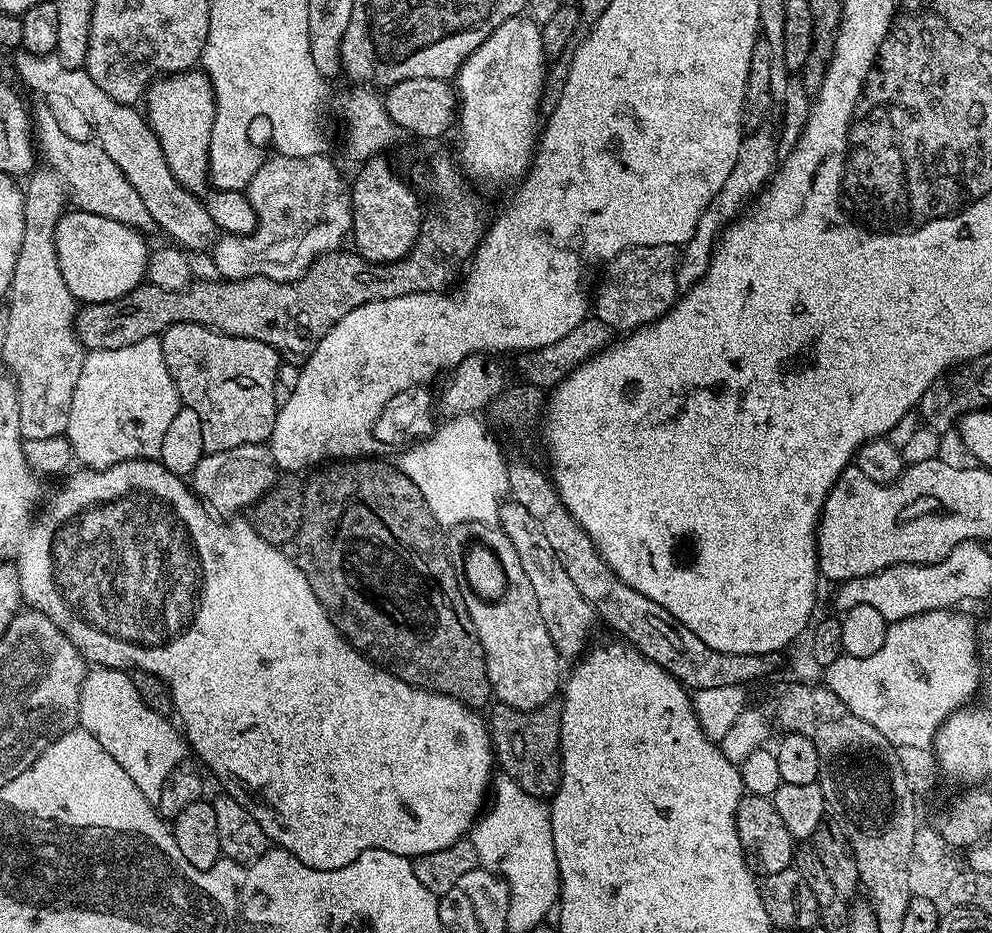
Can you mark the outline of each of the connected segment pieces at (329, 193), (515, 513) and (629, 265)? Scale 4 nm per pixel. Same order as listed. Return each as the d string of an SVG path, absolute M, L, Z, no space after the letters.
M277 155L277 160L265 159L261 163L260 168L252 175L252 181L248 184L246 195L250 206L256 215L256 226L251 234L224 234L215 241L214 247L211 249L210 255L213 262L217 266L217 270L221 277L229 280L240 280L240 268L244 268L244 272L248 272L248 260L260 260L260 264L268 264L268 260L292 260L292 272L296 272L296 268L308 269L309 266L316 260L316 257L329 251L336 250L341 247L340 244L351 233L352 230L352 193L350 191L349 181L344 181L344 176L327 160L327 155L319 156L283 156Z
M505 499L500 506L498 526L510 538L514 551L518 553L518 562L522 562L522 570L526 570L526 578L534 590L534 598L538 598L538 614L542 614L542 622L546 630L550 630L550 638L561 658L576 658L585 651L589 643L588 635L592 632L592 623L597 623L598 615L590 602L578 592L565 567L558 560L554 549L549 545L542 526L518 501Z
M672 244L628 247L620 251L603 267L594 290L594 315L614 332L635 331L655 323L655 320L664 316L678 299L678 264L679 249Z

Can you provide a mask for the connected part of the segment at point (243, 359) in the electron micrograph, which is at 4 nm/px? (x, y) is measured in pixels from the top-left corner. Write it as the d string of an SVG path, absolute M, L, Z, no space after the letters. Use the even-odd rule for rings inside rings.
M175 324L165 330L159 339L170 377L180 392L181 405L194 410L204 425L205 453L234 450L234 446L263 444L267 441L274 430L278 411L276 375L282 369L280 353L266 346L266 342L225 336L201 324Z

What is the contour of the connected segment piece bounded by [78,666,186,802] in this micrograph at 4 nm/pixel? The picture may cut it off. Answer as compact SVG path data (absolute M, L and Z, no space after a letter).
M96 666L85 671L79 727L98 738L102 750L134 778L144 791L144 797L153 802L159 801L168 775L185 763L186 740L181 729L172 722L167 716L154 714L154 710L138 698L138 690L134 690L132 677L125 669Z

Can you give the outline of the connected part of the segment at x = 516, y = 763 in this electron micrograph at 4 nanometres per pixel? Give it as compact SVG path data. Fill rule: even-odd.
M502 703L495 705L496 709L490 716L490 731L492 733L492 746L494 749L494 760L502 767L503 775L508 776L526 794L539 796L541 798L551 798L560 789L560 714L555 707L545 706L536 708L532 712L523 712L517 708L511 708Z

